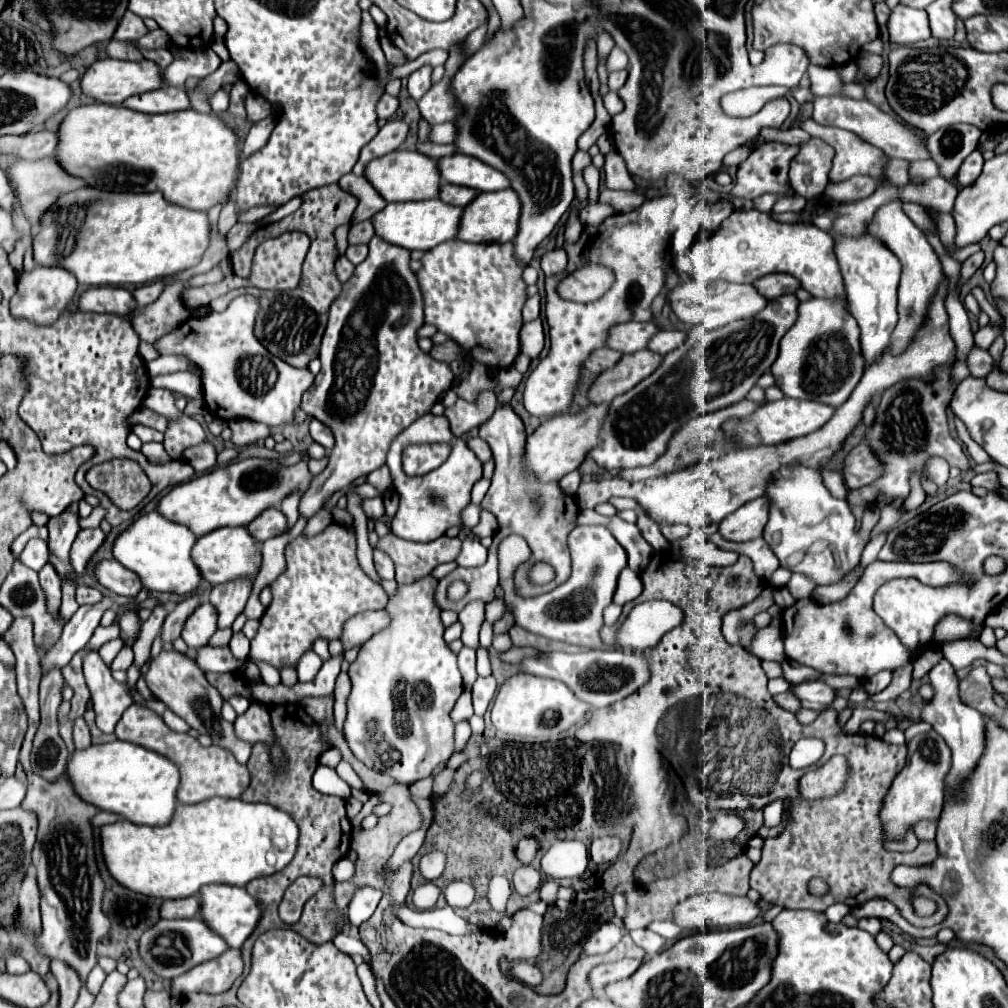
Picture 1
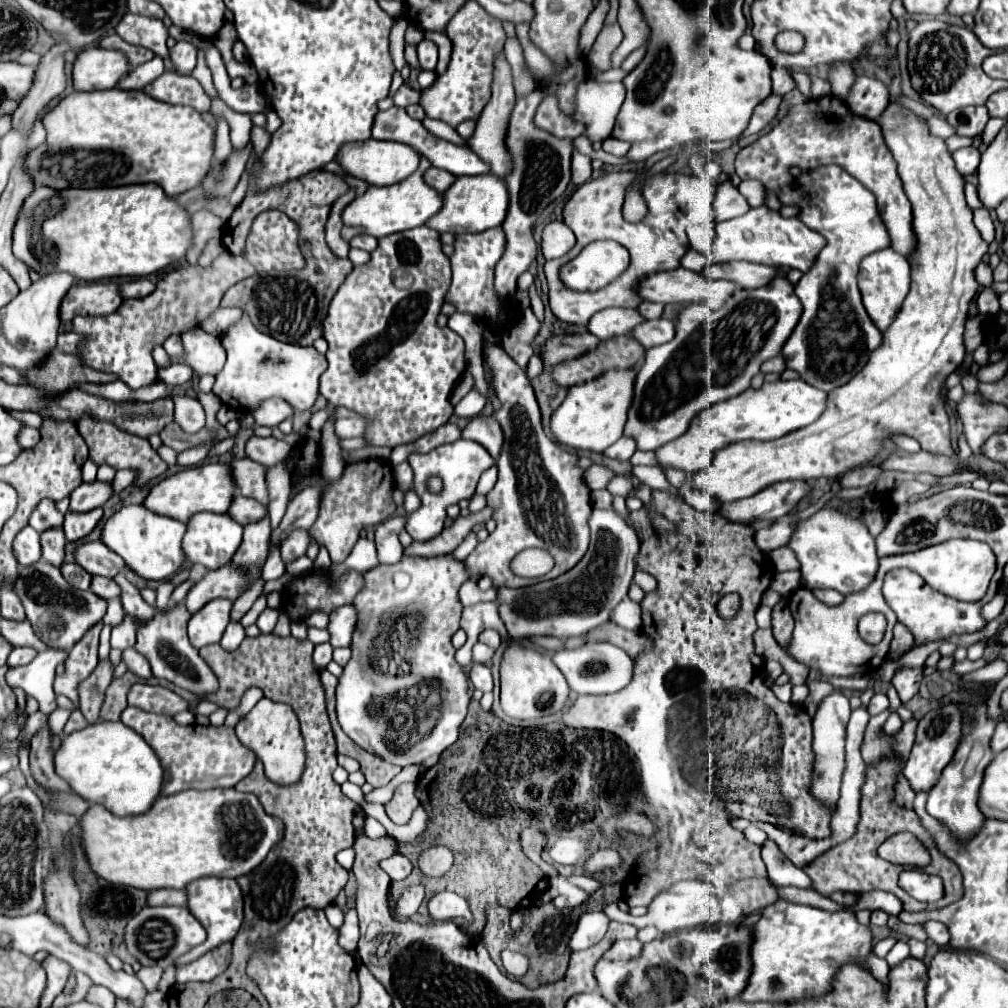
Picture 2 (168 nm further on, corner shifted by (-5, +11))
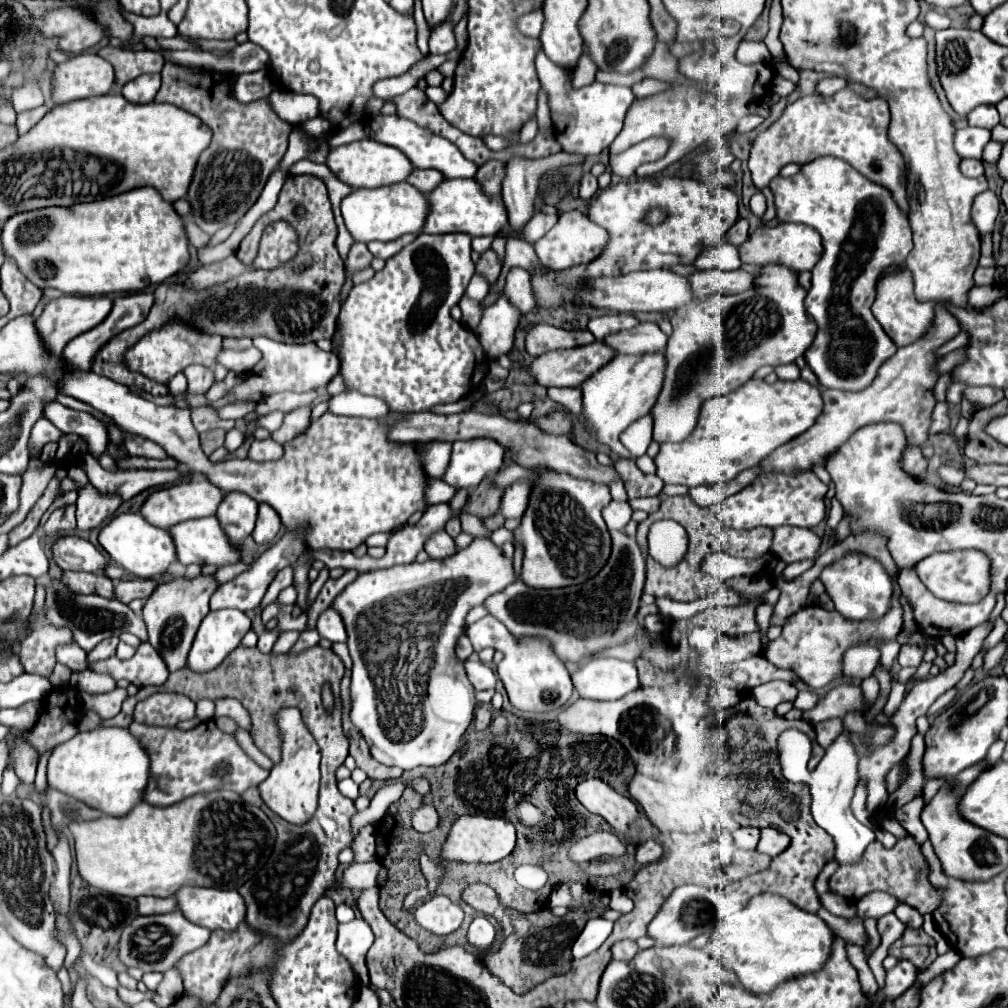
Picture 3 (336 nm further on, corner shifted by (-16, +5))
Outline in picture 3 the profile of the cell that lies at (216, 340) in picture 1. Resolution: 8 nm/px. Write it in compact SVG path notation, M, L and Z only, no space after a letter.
M258 336L254 338L254 346L262 352L260 362L250 368L242 382L236 384L228 396L234 396L240 402L248 402L252 394L278 394L284 390L292 390L292 392L310 392L310 390L320 390L326 388L328 382L340 372L340 362L336 358L336 354L332 352L324 352L320 350L314 342L310 344L282 344L282 342L274 342L266 336Z

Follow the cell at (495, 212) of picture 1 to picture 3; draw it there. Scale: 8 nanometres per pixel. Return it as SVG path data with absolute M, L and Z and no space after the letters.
M444 180L428 196L430 212L424 224L426 234L452 234L462 232L470 236L496 236L508 226L508 212L504 208L502 196L484 194L478 180Z

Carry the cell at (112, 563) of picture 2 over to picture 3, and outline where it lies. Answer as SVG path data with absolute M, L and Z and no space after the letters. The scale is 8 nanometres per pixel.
M68 534L56 540L54 548L54 560L62 570L82 570L92 574L102 574L108 566L106 558L98 548L94 548L88 540Z

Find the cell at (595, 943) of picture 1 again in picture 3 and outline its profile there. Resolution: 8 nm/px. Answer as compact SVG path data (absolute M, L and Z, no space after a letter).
M604 918L588 920L582 934L578 936L578 940L572 946L572 956L574 958L584 958L590 952L596 952L604 944L604 940L610 936L612 926L614 926L614 922L604 920Z

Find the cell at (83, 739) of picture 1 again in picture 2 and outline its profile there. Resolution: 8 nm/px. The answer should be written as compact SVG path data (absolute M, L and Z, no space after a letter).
M101 662L93 674L89 674L89 678L85 678L79 686L79 708L83 712L83 716L89 720L89 724L95 724L99 720L99 710L103 706L103 698L105 698L105 690L111 684L111 676L113 676L113 668L111 662Z

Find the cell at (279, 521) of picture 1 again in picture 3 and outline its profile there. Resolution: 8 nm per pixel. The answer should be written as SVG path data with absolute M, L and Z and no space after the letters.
M240 492L226 494L216 512L216 518L220 520L220 524L224 524L224 532L228 534L228 538L238 544L254 530L256 516L258 502Z

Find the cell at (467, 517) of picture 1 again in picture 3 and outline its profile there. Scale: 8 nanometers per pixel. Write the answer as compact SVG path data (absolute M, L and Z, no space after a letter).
M466 512L466 514L460 516L460 520L462 520L462 530L464 530L464 532L470 532L470 534L474 534L474 536L484 536L484 534L486 534L482 522L480 522L474 514L468 514L468 512Z

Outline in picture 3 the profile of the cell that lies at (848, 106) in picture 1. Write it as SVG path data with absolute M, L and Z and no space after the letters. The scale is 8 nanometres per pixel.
M966 126L962 130L956 130L956 136L954 136L954 146L962 158L980 160L988 142L990 142L990 130L984 130L984 128Z

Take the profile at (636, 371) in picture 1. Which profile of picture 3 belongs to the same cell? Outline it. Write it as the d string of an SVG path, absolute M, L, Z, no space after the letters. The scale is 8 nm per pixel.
M594 342L570 350L552 350L538 356L530 370L534 380L542 386L562 386L562 388L580 388L584 380L596 374L616 356L616 350L604 342Z

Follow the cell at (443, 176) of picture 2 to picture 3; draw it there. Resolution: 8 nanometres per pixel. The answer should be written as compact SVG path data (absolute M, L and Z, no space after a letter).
M416 168L416 170L408 176L406 182L410 182L410 184L416 186L416 188L420 188L420 192L430 194L442 180L444 180L444 176L442 176L442 172L438 172L438 170L418 170L418 168Z

